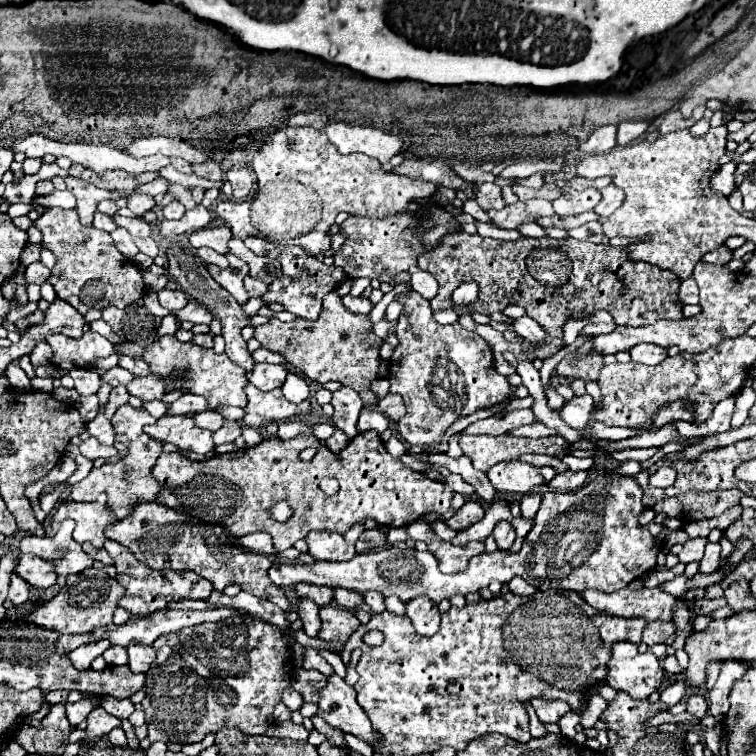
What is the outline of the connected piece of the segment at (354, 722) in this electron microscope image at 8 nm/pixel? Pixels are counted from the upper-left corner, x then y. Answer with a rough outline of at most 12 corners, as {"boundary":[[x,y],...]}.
{"boundary":[[336,674],[320,692],[318,716],[374,746],[380,740],[356,702]]}

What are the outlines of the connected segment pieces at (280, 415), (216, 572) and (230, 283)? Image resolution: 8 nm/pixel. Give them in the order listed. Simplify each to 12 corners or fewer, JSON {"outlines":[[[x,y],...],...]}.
{"outlines":[[[246,386],[244,424],[262,430],[306,414],[310,402],[292,404],[282,388],[262,392]],[[160,502],[138,504],[106,538],[154,570],[192,570],[224,592],[290,610],[268,578],[220,524]],[[236,258],[226,270],[210,266],[210,276],[238,304],[248,302],[246,262]]]}

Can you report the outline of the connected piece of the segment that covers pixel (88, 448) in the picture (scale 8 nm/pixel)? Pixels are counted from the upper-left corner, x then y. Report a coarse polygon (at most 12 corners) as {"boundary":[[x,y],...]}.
{"boundary":[[86,438],[80,444],[82,456],[88,460],[118,456],[114,446],[100,444],[96,438]]}

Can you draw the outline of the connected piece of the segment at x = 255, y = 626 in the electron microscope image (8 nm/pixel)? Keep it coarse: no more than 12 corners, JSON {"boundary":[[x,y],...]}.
{"boundary":[[254,616],[152,642],[150,742],[264,734],[290,646]]}

